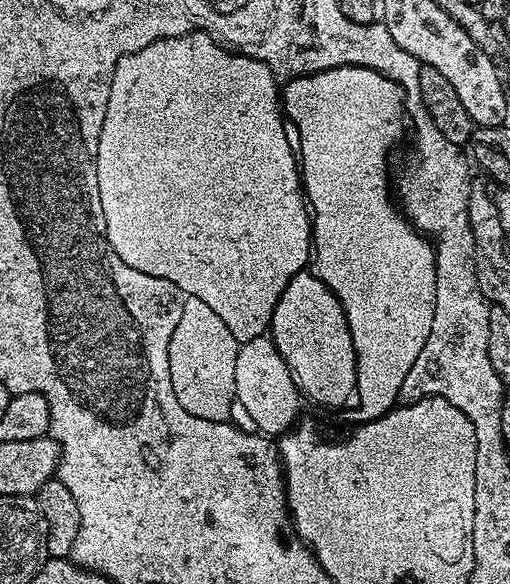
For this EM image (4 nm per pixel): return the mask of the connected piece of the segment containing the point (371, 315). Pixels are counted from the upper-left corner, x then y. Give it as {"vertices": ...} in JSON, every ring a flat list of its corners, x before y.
{"vertices":[[330,63,330,67,314,67,314,73,300,71,290,79,290,89,286,97,286,105,296,119,298,127,302,127,302,169,304,179,296,179,296,191,300,195,302,211,306,215,310,239,314,253,318,257,318,283,326,289,326,293,332,295,336,301,344,327,350,337,352,347,352,361,354,361,354,381,348,391,348,397,338,401,340,407,356,407,350,417,364,419,374,417,378,419,386,409,390,401,422,401,421,395,410,388,411,374,417,366,418,359,429,346,430,335,434,334,434,321,438,311,438,281,441,279,440,270,440,245,434,231,426,231,426,227,418,227,414,223,416,215,410,215,406,211,406,199,402,199,402,179,406,179,406,171,414,167,414,159,418,159,417,140,418,124,415,110,409,106,410,92,405,82,394,81,386,73,382,73,376,67,372,67,372,73,366,71,366,63]]}

